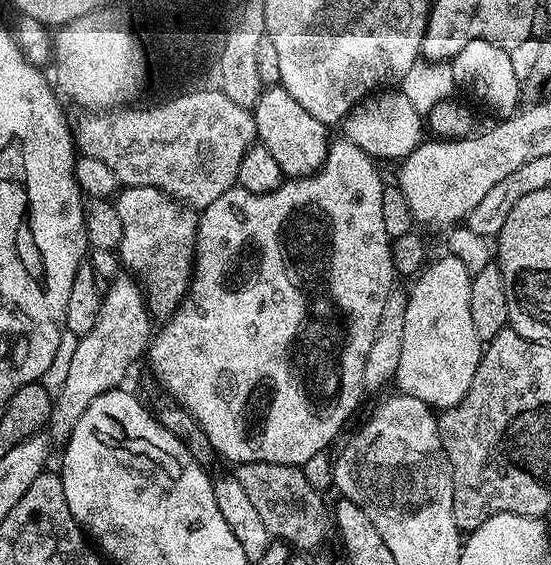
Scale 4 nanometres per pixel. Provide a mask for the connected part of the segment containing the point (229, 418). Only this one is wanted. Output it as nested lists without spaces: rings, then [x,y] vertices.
[[[343,136],[337,137],[336,142],[333,141],[328,148],[328,155],[322,164],[322,168],[317,170],[315,174],[308,175],[307,178],[290,178],[281,182],[280,187],[274,192],[266,192],[265,194],[255,194],[254,192],[246,192],[239,184],[233,186],[231,190],[225,192],[224,195],[218,196],[218,200],[214,200],[212,204],[202,210],[199,215],[200,223],[198,224],[198,232],[196,233],[196,252],[194,255],[194,269],[190,274],[190,285],[186,297],[181,301],[180,305],[172,311],[170,317],[163,323],[164,331],[160,335],[157,333],[151,339],[150,345],[146,351],[146,359],[148,358],[148,366],[152,369],[154,377],[160,381],[160,386],[165,395],[174,399],[178,404],[182,404],[182,408],[186,408],[186,412],[190,412],[190,416],[194,416],[194,420],[198,420],[198,424],[206,432],[206,436],[210,440],[210,444],[216,449],[217,455],[221,459],[229,458],[232,464],[241,462],[269,462],[270,464],[286,464],[287,466],[302,467],[312,456],[327,451],[331,442],[340,434],[340,429],[348,422],[348,417],[355,412],[360,406],[360,397],[366,394],[364,389],[364,381],[362,380],[362,372],[366,369],[366,352],[370,352],[370,344],[374,341],[374,332],[378,329],[378,320],[382,320],[382,308],[386,308],[386,296],[394,289],[394,267],[392,265],[392,242],[386,232],[386,224],[382,221],[382,192],[384,191],[385,179],[380,179],[380,170],[373,157],[363,151],[357,144],[354,144],[348,138]]]

